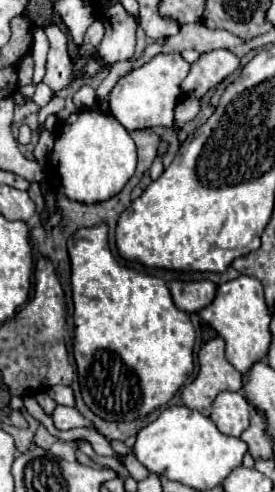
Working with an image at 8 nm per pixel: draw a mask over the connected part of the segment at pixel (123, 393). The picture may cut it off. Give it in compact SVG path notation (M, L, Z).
M108 226L80 228L68 238L74 298L74 360L86 406L104 420L136 420L164 406L194 370L194 326L172 302L168 286L152 276L116 262L108 246Z

